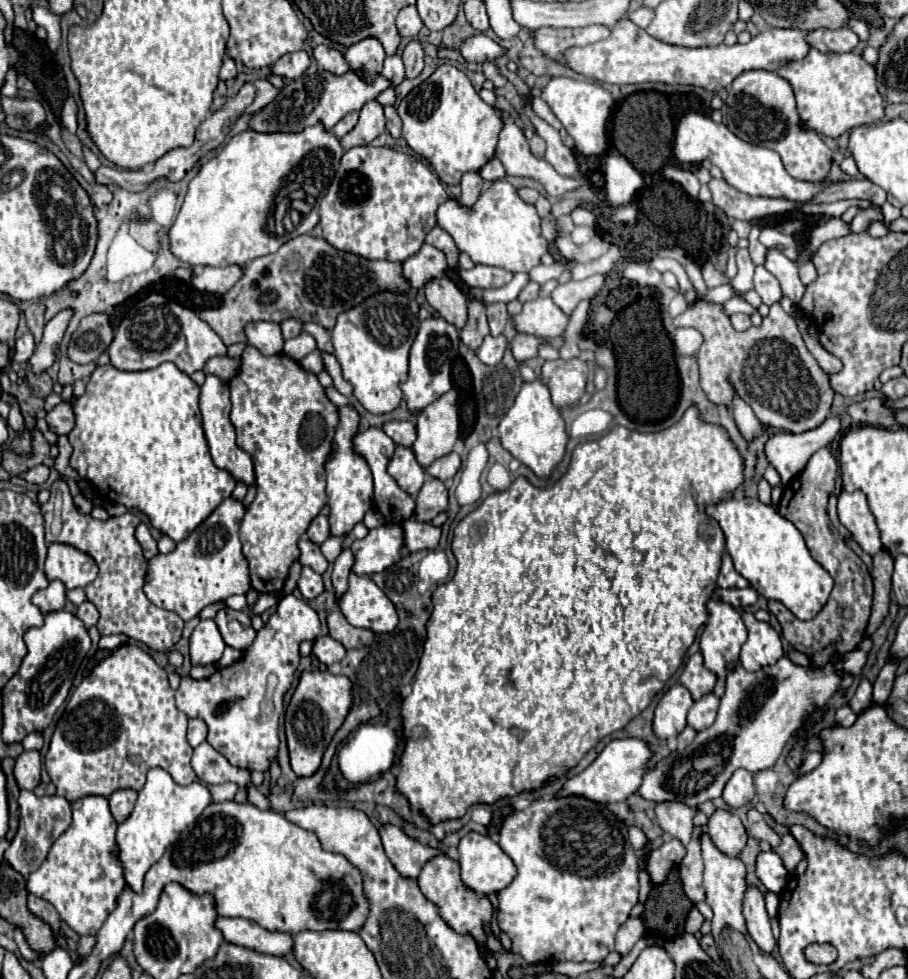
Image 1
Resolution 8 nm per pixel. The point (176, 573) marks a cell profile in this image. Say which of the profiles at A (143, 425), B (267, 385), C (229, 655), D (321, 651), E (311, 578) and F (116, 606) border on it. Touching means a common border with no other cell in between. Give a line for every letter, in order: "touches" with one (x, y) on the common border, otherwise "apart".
A: touches (203, 520)
B: touches (242, 547)
C: apart
D: apart
E: apart
F: touches (152, 601)

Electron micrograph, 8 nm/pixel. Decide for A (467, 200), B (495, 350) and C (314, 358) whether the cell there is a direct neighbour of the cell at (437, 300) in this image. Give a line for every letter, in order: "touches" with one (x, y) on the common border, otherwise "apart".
A: apart
B: apart
C: apart

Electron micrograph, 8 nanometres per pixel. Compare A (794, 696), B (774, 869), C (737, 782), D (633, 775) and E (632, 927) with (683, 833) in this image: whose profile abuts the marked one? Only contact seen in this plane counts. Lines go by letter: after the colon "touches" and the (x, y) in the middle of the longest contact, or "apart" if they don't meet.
A: touches (677, 802)
B: apart
C: apart
D: apart
E: apart

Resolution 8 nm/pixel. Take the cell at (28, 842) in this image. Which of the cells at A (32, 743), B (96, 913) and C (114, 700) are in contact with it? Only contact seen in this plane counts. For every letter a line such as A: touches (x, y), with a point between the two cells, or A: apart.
A: apart
B: touches (54, 841)
C: touches (64, 797)

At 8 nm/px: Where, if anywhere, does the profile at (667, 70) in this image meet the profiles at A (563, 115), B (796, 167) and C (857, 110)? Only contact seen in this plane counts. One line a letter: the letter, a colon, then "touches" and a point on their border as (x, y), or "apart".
A: touches (596, 79)
B: touches (747, 71)
C: touches (795, 60)

